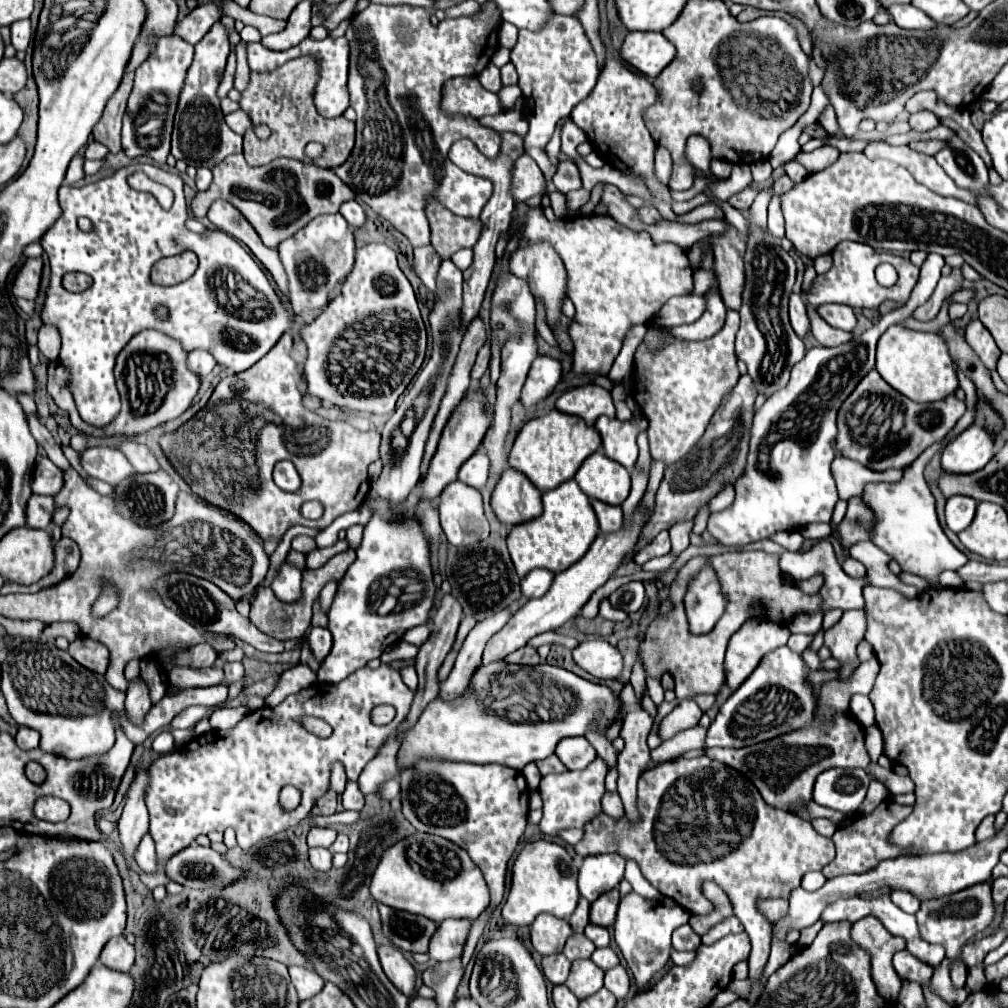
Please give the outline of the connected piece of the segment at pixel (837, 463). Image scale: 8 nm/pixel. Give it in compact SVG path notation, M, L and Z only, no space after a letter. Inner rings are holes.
M836 456L832 462L832 474L838 486L838 494L842 500L852 496L860 496L866 484L874 482L898 482L902 478L902 470L884 470L876 472L858 462L852 462L846 456Z

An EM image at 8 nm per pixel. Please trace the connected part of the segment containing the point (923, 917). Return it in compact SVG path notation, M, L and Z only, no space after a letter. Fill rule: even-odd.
M974 884L946 898L922 902L920 910L916 912L922 938L928 940L930 944L944 946L946 958L950 960L950 978L956 988L962 988L966 984L966 974L968 974L968 968L962 962L962 946L966 946L976 936L976 932L986 930L992 924L994 916L996 916L996 908L994 908L990 884Z

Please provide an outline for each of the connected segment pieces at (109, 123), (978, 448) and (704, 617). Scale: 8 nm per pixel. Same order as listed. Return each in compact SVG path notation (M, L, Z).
M126 74L122 78L122 84L118 86L118 90L114 92L114 96L106 102L104 114L98 120L98 124L94 126L94 138L98 142L102 142L112 154L118 154L122 150L120 146L120 130L122 130L122 116L126 112L126 102L132 90L132 78L134 74Z
M972 424L958 434L942 454L942 470L970 474L984 468L994 456L994 436L984 424Z
M704 568L690 582L684 606L692 634L706 634L714 628L726 608L726 600L720 594L720 584L714 570Z

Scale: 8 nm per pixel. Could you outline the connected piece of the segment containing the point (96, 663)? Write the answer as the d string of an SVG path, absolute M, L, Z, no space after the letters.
M80 636L70 644L68 652L72 654L72 658L76 662L80 662L82 666L86 666L92 672L104 674L108 668L108 650L104 644L100 644L96 640Z

